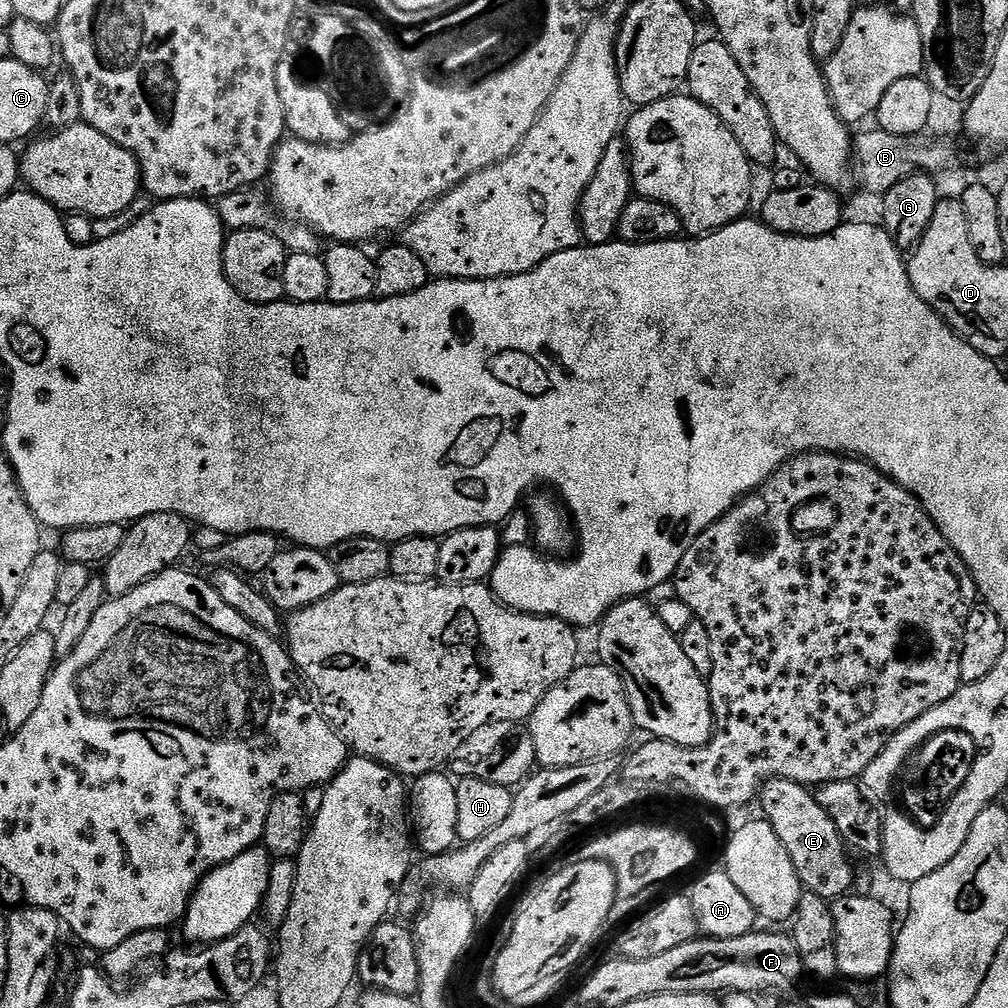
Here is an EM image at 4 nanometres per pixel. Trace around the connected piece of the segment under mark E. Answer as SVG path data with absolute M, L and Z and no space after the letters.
M775 776L760 788L759 804L764 811L761 812L763 819L768 821L774 834L778 834L782 846L786 846L786 854L790 854L790 862L794 862L794 870L807 891L829 902L853 891L849 849L838 834L838 826L834 826L830 814L822 810L811 787Z

